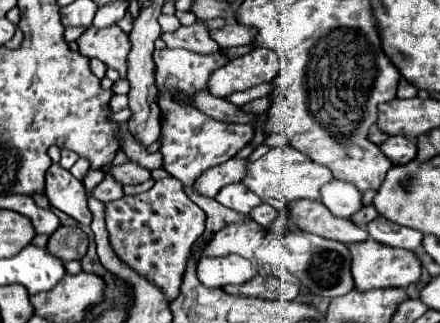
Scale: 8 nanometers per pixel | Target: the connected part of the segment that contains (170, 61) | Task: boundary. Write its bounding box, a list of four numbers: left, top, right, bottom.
[154,49,254,261]

